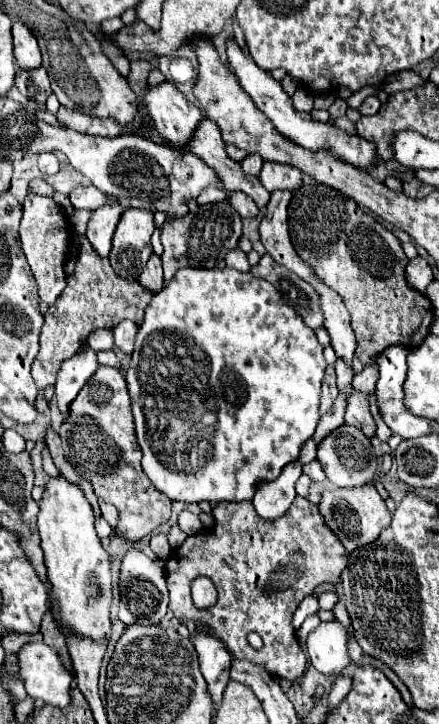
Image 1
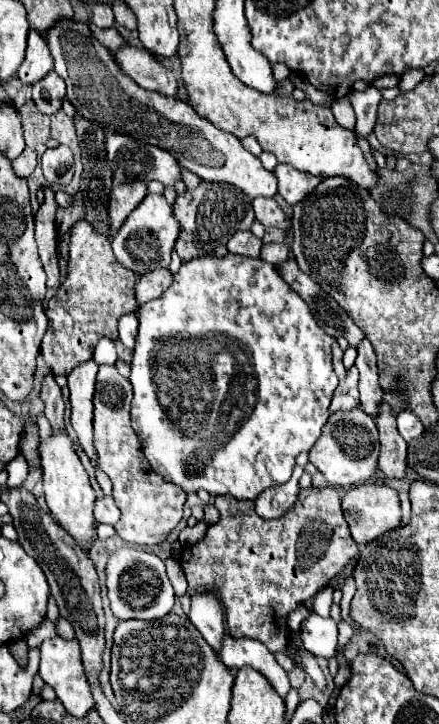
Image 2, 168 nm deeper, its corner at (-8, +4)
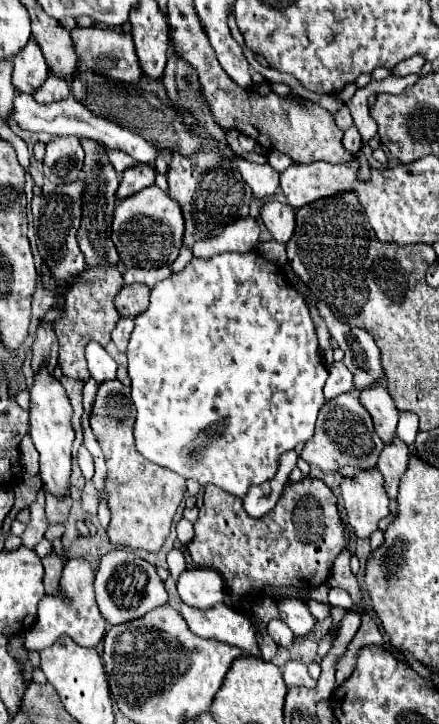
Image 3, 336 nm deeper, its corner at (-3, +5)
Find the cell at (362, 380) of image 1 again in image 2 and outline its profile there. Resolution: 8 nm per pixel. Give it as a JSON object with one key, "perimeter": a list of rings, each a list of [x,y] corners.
{"perimeter":[[[351,366],[347,370],[347,376],[339,382],[337,390],[333,392],[333,402],[329,406],[331,412],[337,412],[337,410],[349,410],[349,408],[355,408],[359,406],[359,390],[357,390],[357,368]]]}

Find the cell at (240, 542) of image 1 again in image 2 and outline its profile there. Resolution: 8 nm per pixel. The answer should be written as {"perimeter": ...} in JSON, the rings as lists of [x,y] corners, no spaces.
{"perimeter":[[[333,486],[299,490],[295,506],[281,518],[263,520],[255,514],[254,501],[229,498],[225,494],[215,496],[215,508],[219,510],[219,522],[207,528],[207,534],[193,546],[183,550],[181,568],[189,582],[189,592],[215,592],[223,598],[227,630],[235,638],[247,636],[261,640],[269,652],[289,652],[291,630],[287,626],[287,614],[299,604],[313,598],[321,588],[337,576],[343,566],[357,554],[357,544],[349,534],[341,510],[341,498]]]}

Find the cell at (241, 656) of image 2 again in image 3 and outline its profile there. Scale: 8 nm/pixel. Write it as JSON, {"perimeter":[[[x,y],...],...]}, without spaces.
{"perimeter":[[[182,603],[180,615],[196,635],[204,639],[216,639],[220,643],[242,649],[246,655],[260,657],[260,647],[250,619],[244,613],[236,613],[232,605],[220,603],[212,607],[210,613],[196,613],[196,609],[188,609]]]}

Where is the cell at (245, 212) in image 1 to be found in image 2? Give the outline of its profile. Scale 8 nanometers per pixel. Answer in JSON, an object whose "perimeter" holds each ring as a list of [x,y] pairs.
{"perimeter":[[[255,198],[253,200],[253,210],[255,218],[265,226],[265,228],[281,228],[285,234],[289,234],[289,218],[285,216],[283,208],[273,200],[273,198]]]}

